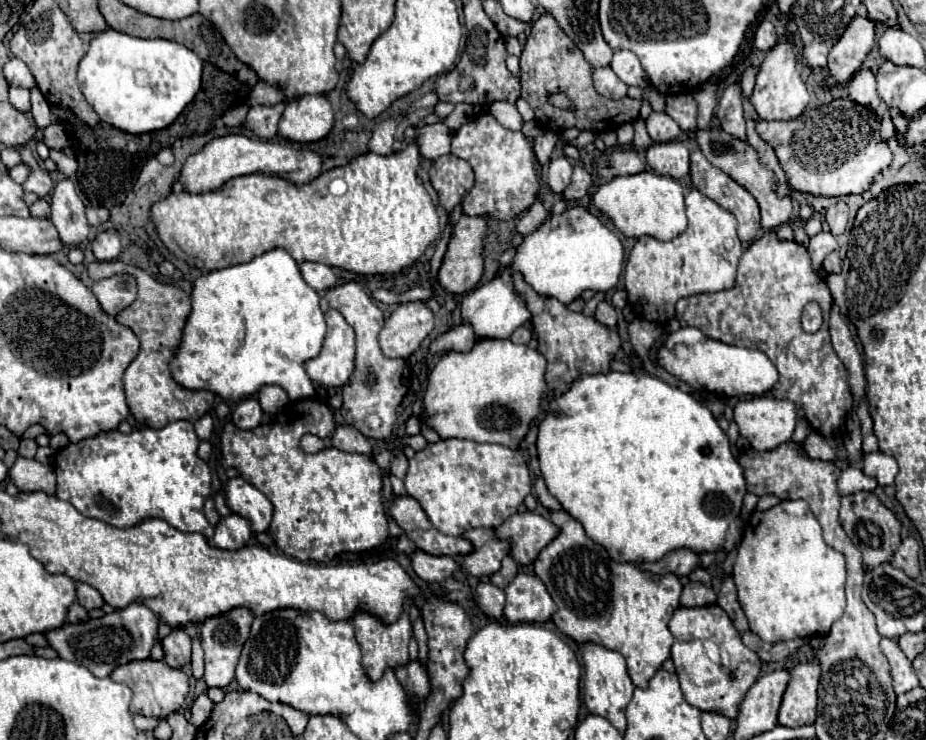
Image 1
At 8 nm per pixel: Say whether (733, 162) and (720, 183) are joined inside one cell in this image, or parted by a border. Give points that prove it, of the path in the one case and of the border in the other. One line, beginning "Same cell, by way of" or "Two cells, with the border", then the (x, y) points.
Two cells, with the border (700, 149), (713, 167), (722, 169), (723, 173), (726, 173), (733, 181), (742, 185), (755, 198), (760, 209), (761, 231)

